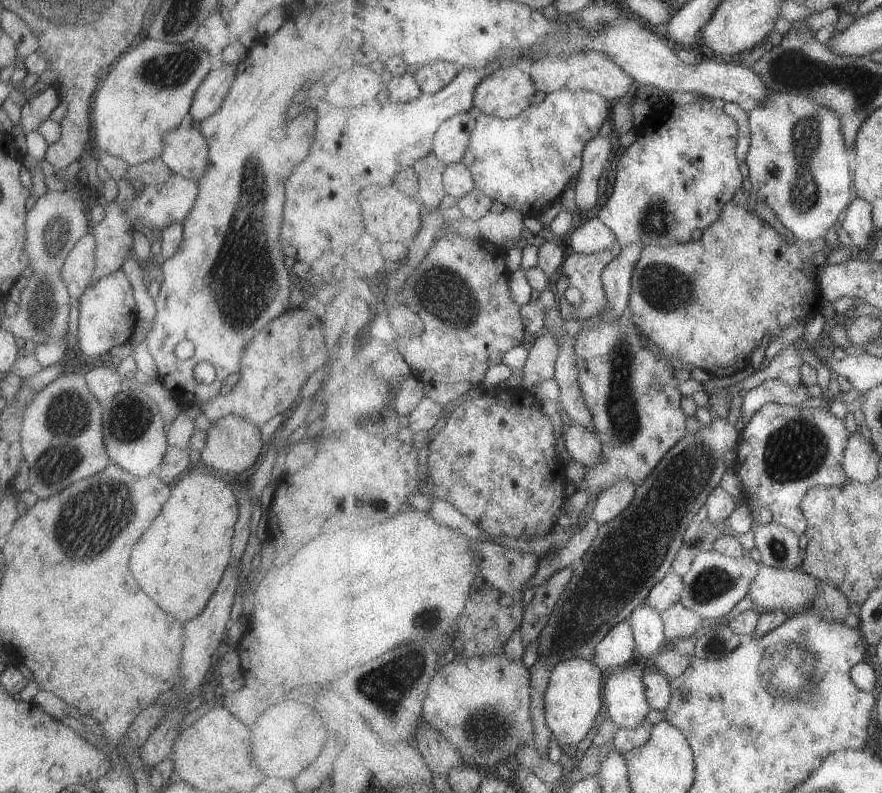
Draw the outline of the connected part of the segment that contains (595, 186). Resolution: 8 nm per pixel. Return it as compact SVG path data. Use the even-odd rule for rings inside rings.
M597 135L585 144L583 150L583 168L575 186L575 201L578 210L591 212L599 200L599 180L604 175L611 150L617 145L615 135L607 137Z

